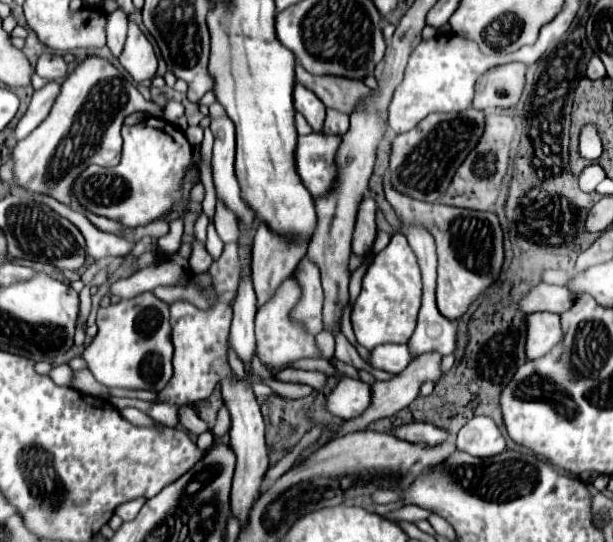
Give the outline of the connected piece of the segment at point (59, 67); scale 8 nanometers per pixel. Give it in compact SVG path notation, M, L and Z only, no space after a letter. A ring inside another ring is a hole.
M42 54L36 62L36 74L46 80L64 80L68 76L68 66L60 54Z

